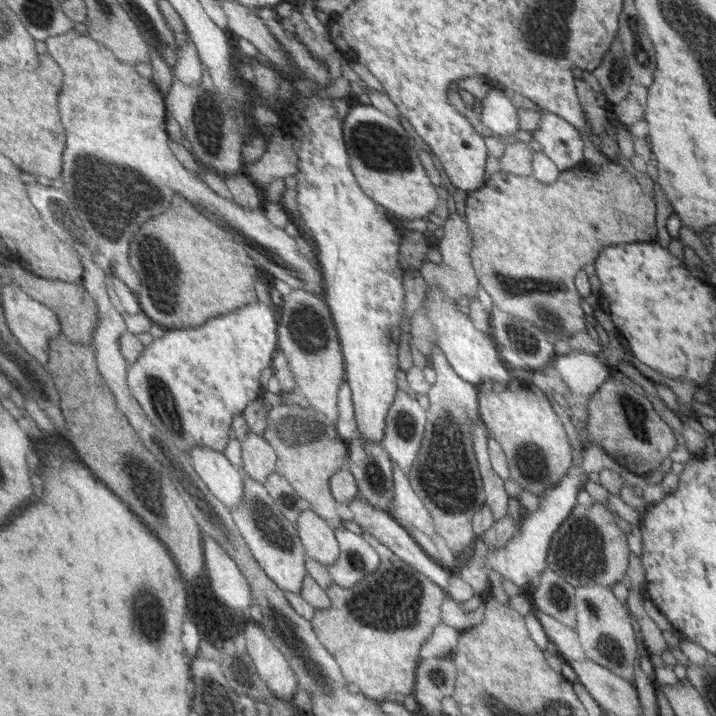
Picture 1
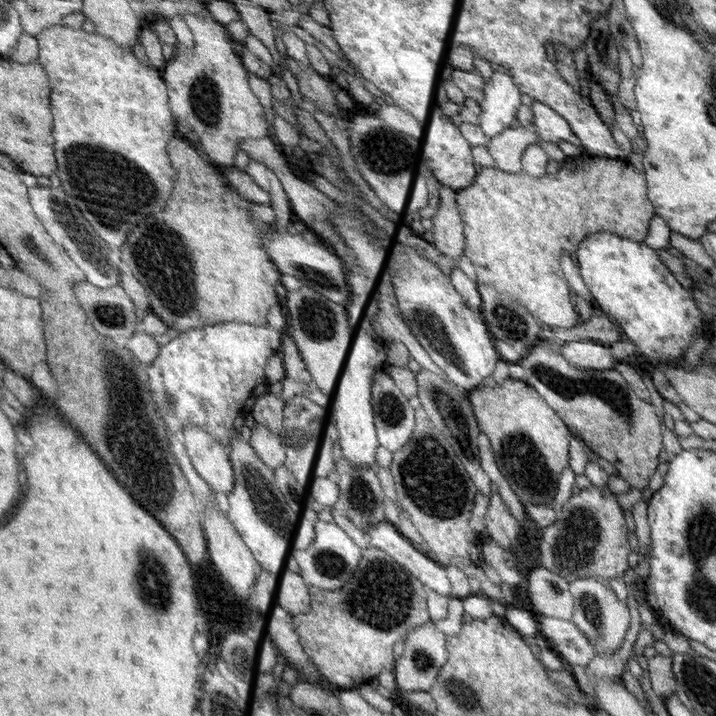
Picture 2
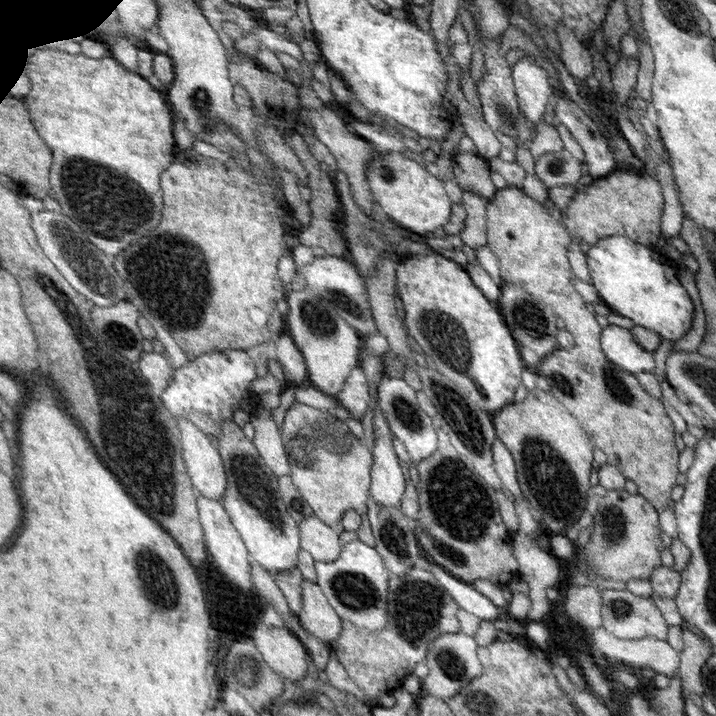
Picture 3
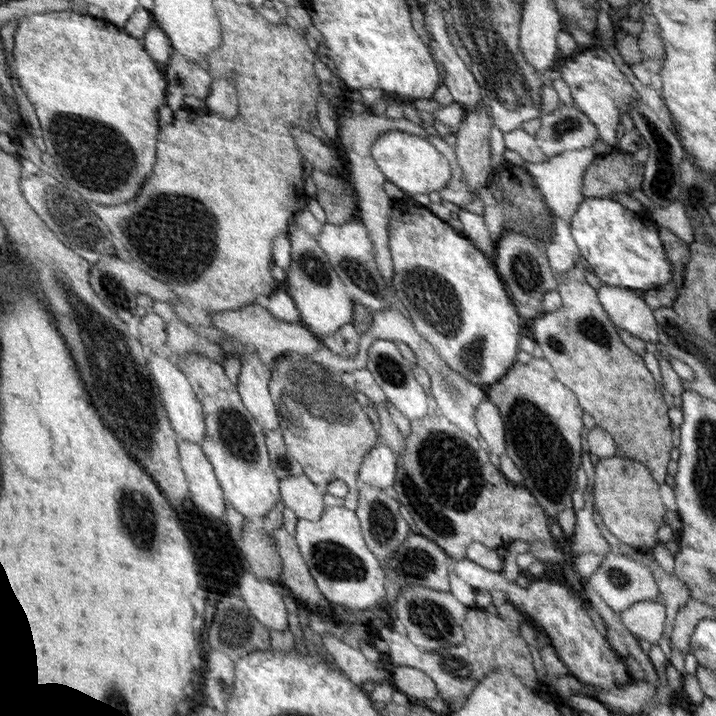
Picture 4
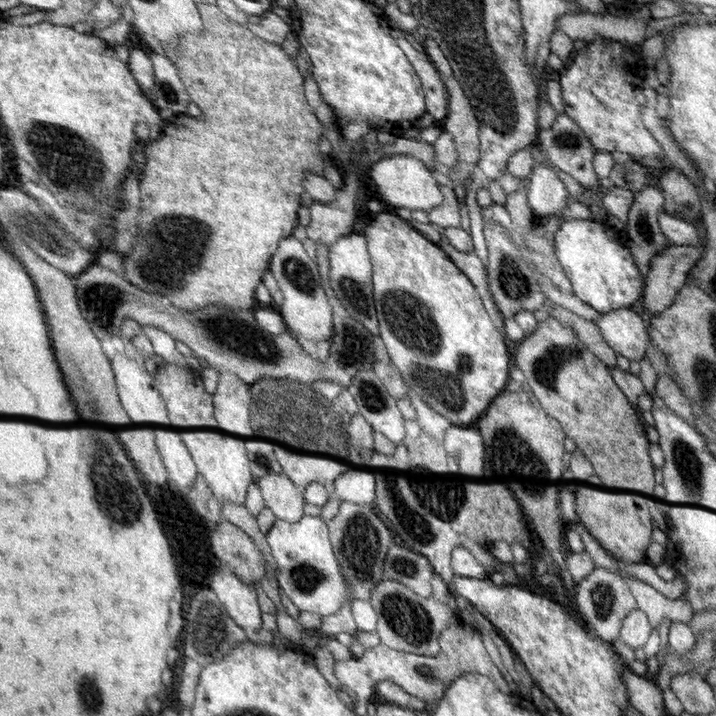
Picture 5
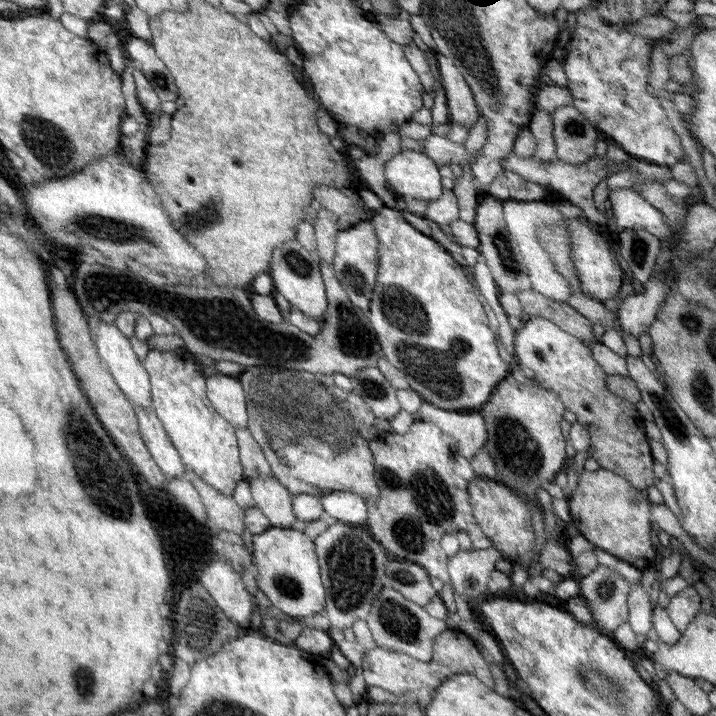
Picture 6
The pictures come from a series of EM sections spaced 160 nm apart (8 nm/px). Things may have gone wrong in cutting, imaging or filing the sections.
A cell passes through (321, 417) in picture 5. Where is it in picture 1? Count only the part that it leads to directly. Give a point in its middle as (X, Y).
(309, 452)

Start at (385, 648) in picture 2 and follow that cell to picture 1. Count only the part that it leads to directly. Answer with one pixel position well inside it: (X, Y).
(377, 636)

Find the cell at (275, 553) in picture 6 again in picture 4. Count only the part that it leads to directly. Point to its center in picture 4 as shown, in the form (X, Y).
(347, 572)

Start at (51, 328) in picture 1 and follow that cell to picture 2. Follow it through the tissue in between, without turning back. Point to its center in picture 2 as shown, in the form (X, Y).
(13, 323)

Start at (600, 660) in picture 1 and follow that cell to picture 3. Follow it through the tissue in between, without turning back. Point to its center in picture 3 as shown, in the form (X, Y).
(629, 617)

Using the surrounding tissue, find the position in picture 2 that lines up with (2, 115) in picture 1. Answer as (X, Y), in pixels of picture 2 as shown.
(6, 116)

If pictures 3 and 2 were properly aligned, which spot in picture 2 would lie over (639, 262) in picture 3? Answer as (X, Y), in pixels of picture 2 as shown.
(617, 251)

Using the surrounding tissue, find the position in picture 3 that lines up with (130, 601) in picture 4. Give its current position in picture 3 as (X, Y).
(139, 639)

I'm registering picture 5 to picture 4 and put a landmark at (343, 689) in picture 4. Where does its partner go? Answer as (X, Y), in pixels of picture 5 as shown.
(325, 701)

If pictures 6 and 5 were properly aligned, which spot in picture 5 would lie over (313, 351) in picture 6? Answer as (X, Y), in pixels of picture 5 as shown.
(312, 359)

